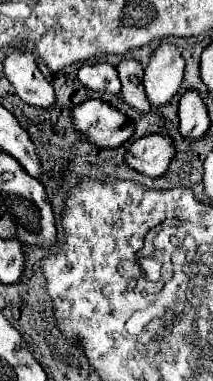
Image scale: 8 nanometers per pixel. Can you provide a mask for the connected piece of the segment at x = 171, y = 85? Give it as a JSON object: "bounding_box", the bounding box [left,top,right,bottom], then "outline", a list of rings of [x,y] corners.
{"bounding_box":[145,42,185,106],"outline":[[[163,42],[151,56],[149,66],[145,68],[145,94],[151,106],[165,106],[179,92],[183,82],[185,62],[179,50],[167,42]]]}

